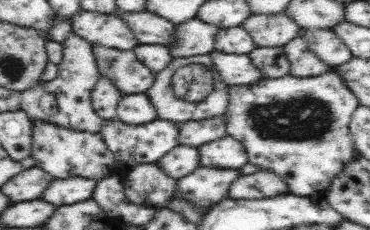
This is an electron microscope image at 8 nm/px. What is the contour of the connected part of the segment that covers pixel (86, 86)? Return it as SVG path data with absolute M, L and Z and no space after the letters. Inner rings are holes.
M72 32L62 44L63 57L57 64L58 76L51 81L41 81L21 92L21 110L33 120L64 126L79 132L99 133L105 120L96 114L91 101L92 89L98 82L98 65L92 53L92 44Z

